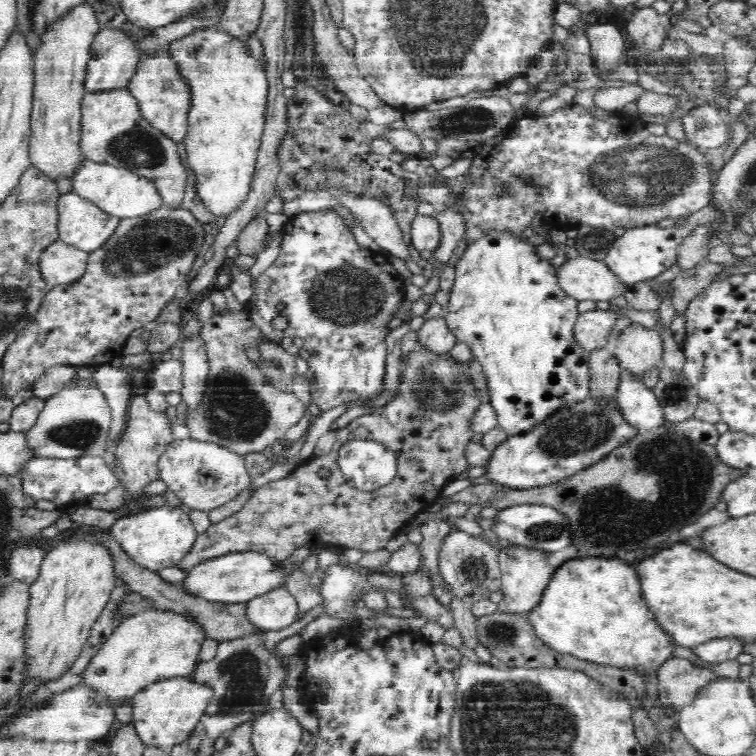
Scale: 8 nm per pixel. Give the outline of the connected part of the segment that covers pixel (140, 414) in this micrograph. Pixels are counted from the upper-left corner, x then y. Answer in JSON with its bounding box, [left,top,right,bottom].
[113,395,173,498]

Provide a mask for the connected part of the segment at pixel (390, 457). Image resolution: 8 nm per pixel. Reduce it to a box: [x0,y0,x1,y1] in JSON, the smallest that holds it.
[337,441,397,491]

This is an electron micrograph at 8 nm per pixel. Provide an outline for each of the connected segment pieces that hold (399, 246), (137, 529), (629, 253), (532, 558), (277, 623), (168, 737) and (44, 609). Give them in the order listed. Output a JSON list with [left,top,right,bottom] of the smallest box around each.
[[335,193,412,262],[108,506,197,572],[604,205,714,285],[497,543,555,612],[246,586,297,631],[132,676,212,751],[22,540,116,685]]

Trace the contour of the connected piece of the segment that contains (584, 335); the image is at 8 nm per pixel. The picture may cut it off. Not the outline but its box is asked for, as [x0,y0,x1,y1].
[573,310,617,351]

